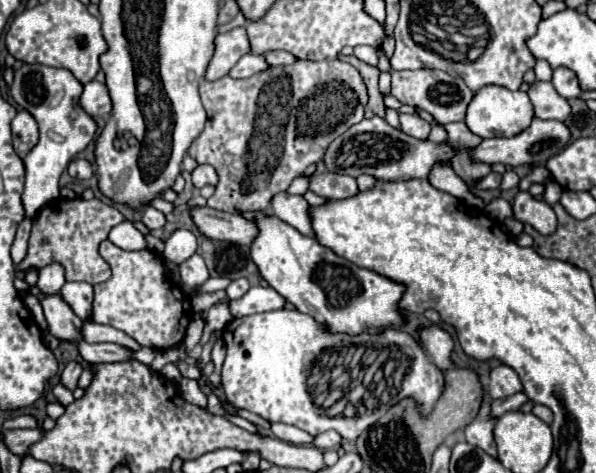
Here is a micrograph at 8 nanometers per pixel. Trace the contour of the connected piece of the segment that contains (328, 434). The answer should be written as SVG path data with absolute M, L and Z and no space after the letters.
M324 431L324 433L316 435L312 443L314 443L314 447L326 451L326 449L336 449L336 447L340 445L340 439L342 439L342 437L340 437L336 431Z

